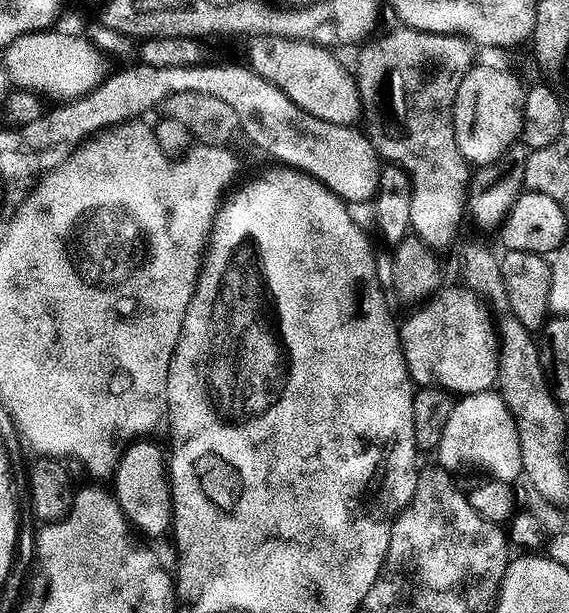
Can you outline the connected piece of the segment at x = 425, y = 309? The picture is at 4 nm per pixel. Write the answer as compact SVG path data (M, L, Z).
M441 287L431 298L419 305L408 317L404 324L399 325L400 349L404 351L404 361L408 374L420 386L436 385L445 388L447 392L469 396L475 392L487 392L497 383L500 375L500 353L498 351L498 332L494 320L488 317L484 309L485 301L477 296L471 288Z

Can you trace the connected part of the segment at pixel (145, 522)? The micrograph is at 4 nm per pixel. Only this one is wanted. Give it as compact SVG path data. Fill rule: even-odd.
M137 438L120 453L114 477L114 495L124 517L137 533L160 536L172 527L172 489L166 467L166 452L152 438Z

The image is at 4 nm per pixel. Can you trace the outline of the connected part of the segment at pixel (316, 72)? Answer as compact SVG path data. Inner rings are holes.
M257 36L248 48L247 67L253 68L266 82L278 86L290 102L294 102L306 114L314 114L314 118L322 118L322 122L355 125L362 116L360 90L356 87L356 77L340 65L335 51L329 50L323 44L314 44L306 40L284 40L281 36Z

